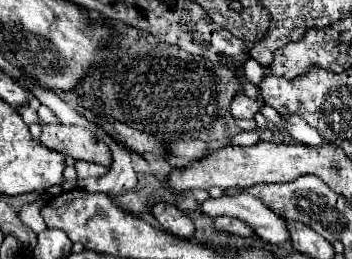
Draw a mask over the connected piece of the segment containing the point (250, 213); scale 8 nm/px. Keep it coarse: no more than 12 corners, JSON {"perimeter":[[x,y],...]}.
{"perimeter":[[209,197],[199,211],[245,221],[263,241],[285,243],[285,221],[261,199]]}

